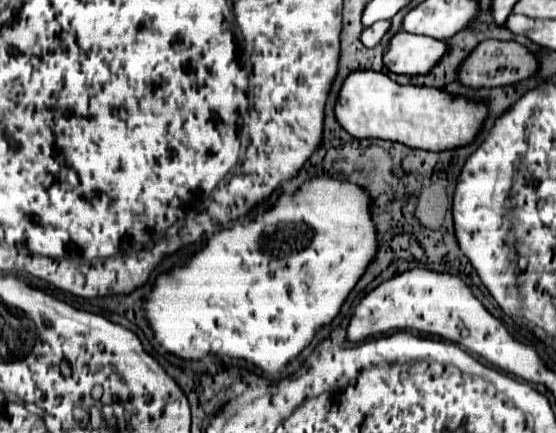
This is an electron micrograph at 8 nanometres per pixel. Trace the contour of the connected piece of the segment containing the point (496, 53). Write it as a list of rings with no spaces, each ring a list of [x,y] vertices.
[[[484,41],[480,43],[480,47],[470,55],[470,59],[466,59],[466,65],[462,65],[460,69],[460,81],[468,87],[496,87],[496,85],[512,85],[518,81],[524,81],[532,75],[536,75],[536,71],[540,69],[540,61],[538,57],[528,51],[524,45],[520,45],[518,41]]]

